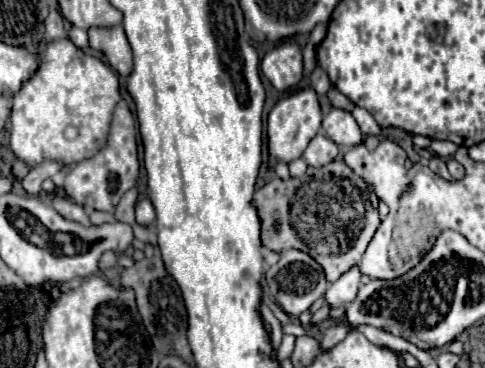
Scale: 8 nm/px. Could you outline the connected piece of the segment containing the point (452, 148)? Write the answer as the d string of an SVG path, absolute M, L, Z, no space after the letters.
M432 140L432 152L436 154L436 156L440 156L440 158L452 158L454 156L454 152L456 152L456 144L452 144L452 142L444 142L444 140Z

